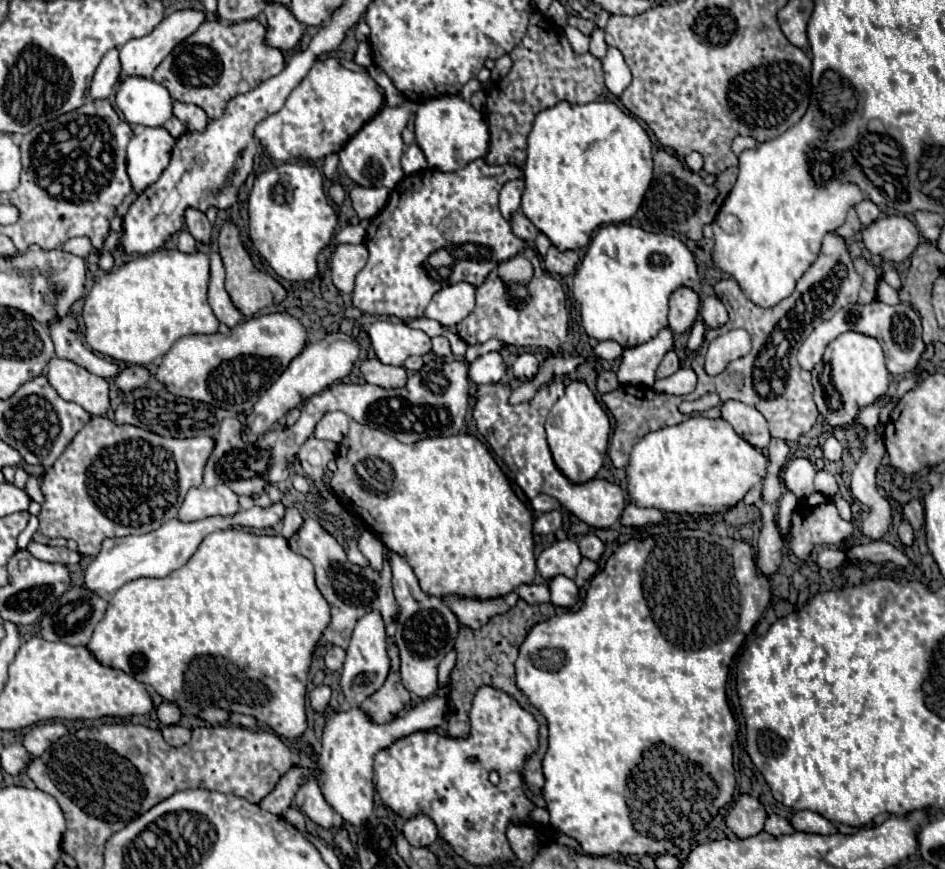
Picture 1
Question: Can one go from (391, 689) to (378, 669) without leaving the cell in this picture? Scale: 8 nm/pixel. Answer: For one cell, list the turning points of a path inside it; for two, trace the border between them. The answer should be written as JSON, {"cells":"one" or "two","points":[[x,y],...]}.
{"cells":"two","points":[[360,707],[360,704],[367,700],[368,696],[376,692],[388,677],[390,661],[387,645],[389,642]]}

